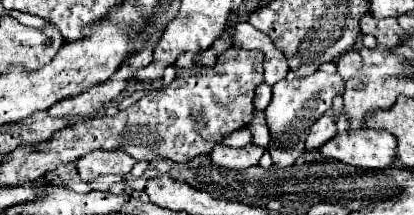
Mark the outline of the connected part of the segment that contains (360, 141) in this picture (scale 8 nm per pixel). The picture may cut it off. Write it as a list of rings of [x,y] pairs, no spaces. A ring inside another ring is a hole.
[[[362,129],[360,133],[336,135],[322,145],[322,155],[360,169],[386,169],[396,161],[398,141],[392,133]]]

